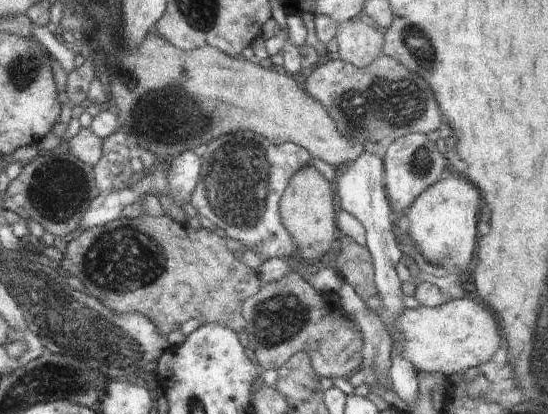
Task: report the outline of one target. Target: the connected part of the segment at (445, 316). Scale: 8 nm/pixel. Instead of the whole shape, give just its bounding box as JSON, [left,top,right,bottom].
[394,299,503,376]

